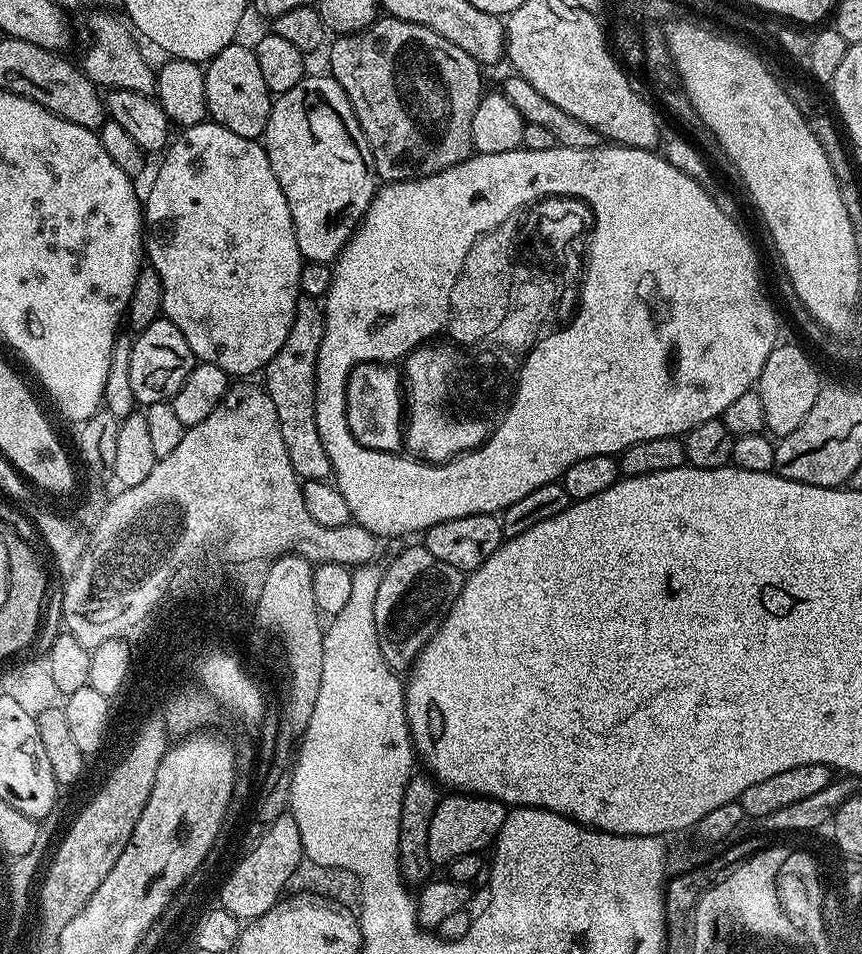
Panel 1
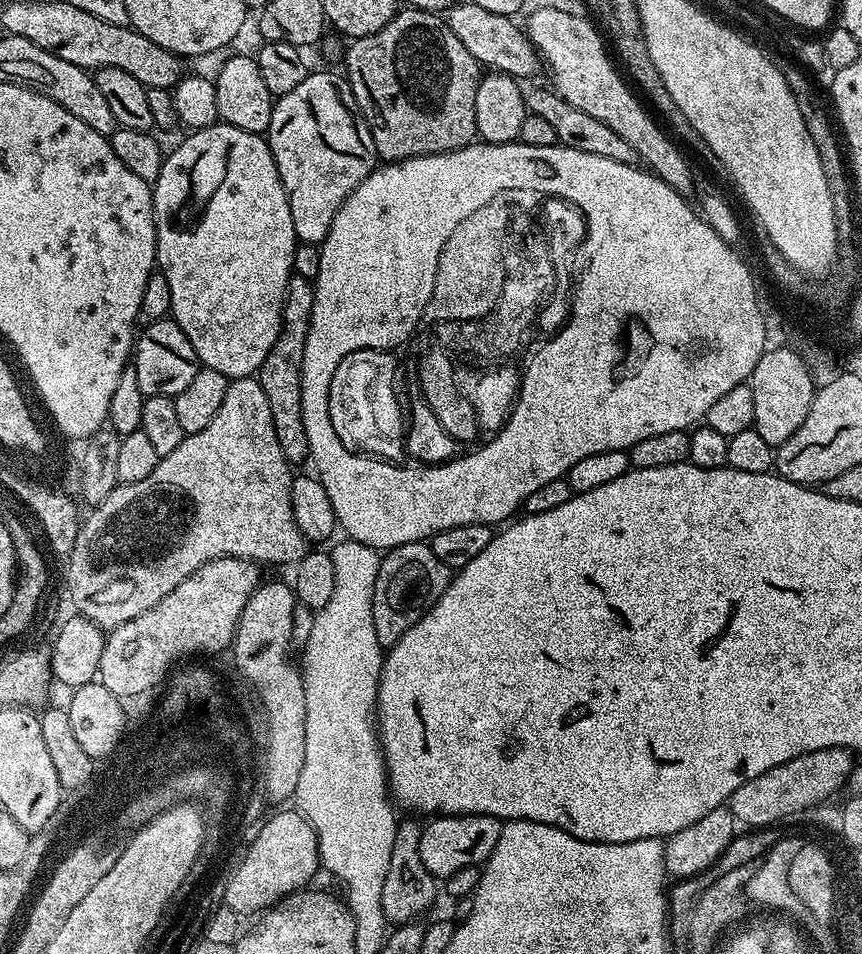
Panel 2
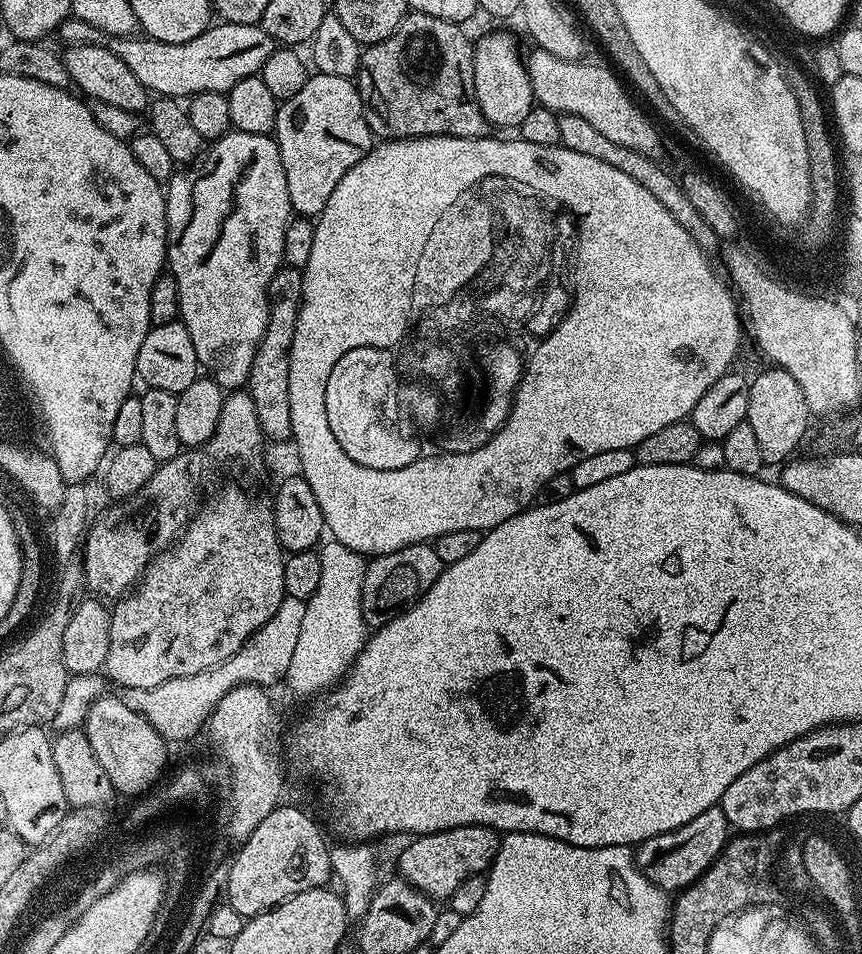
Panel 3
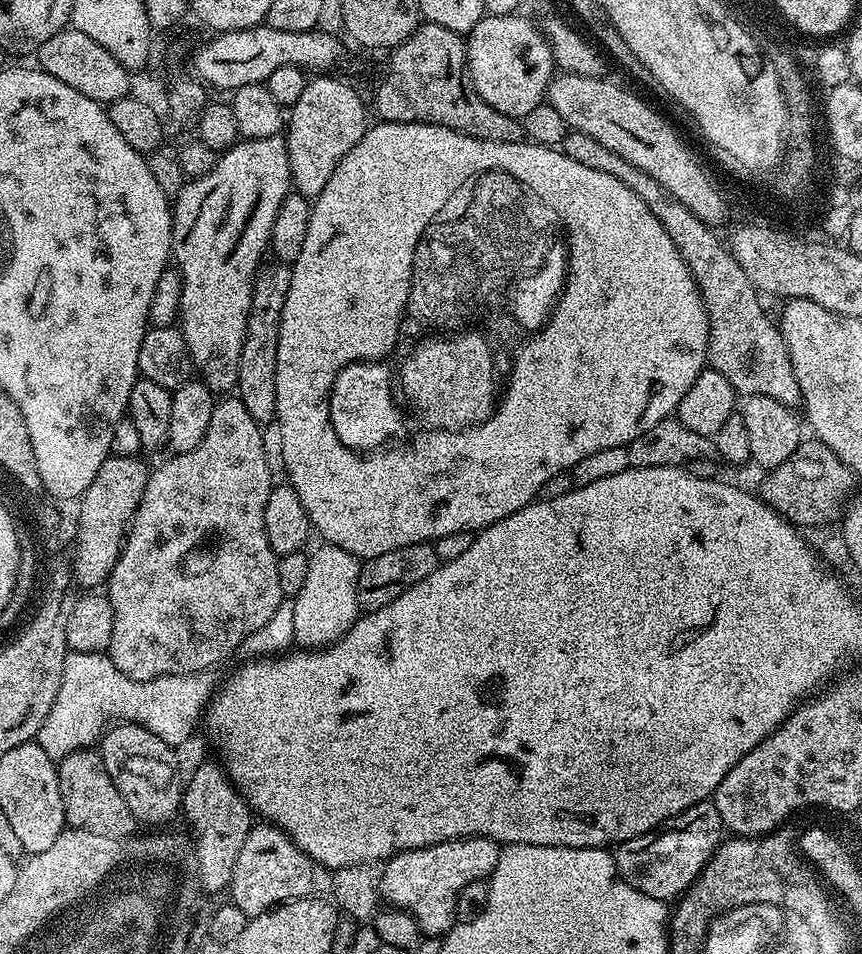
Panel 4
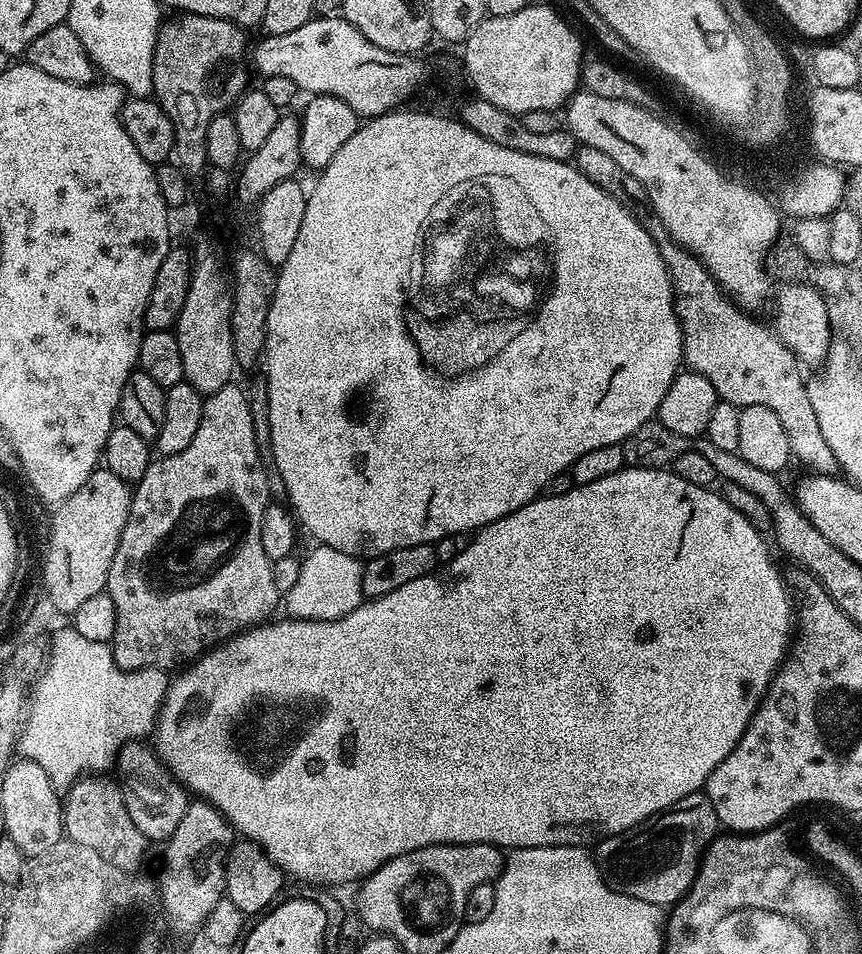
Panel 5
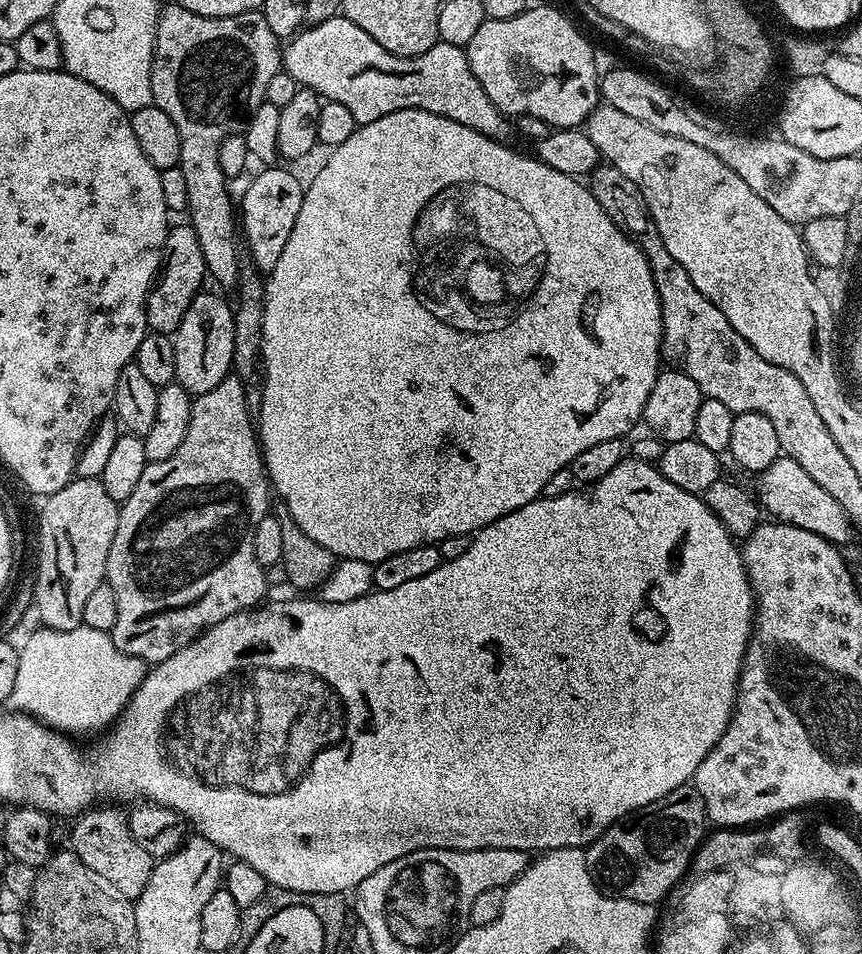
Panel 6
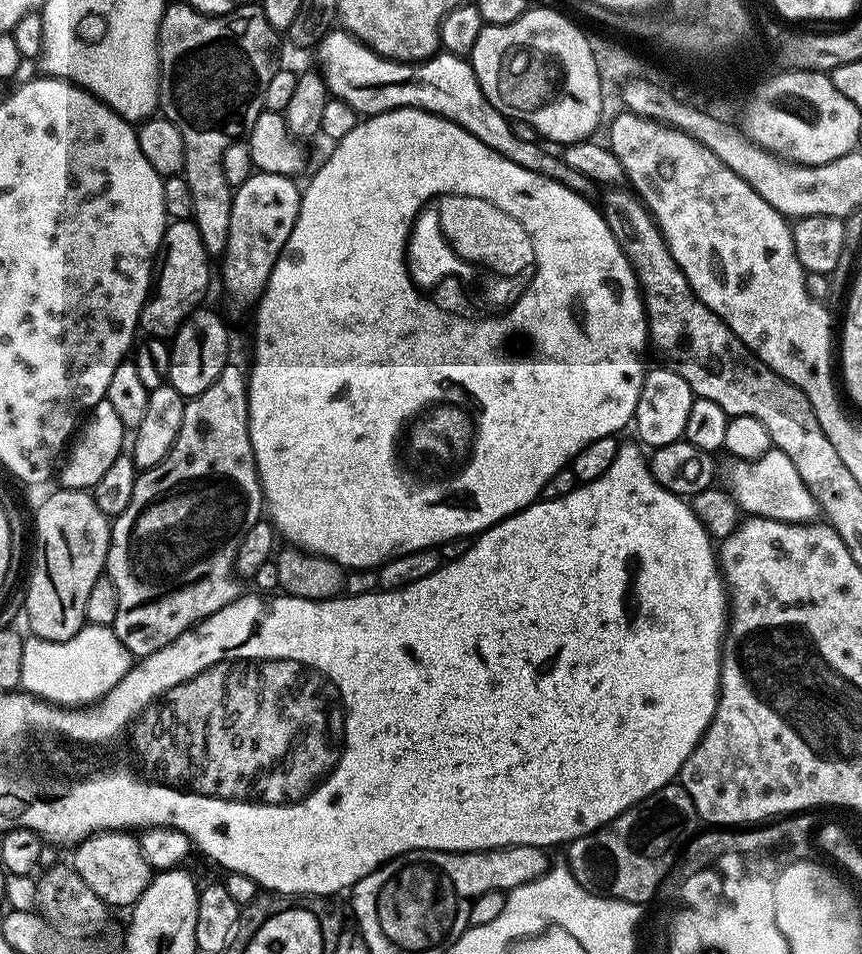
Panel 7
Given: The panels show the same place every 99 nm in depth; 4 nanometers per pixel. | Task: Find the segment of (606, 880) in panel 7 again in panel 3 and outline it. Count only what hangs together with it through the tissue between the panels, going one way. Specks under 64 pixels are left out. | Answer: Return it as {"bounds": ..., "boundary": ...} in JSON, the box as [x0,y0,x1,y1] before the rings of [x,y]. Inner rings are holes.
{"bounds":[635,806,730,894],"boundary":[[[719,806],[698,814],[698,818],[690,818],[686,826],[678,826],[666,834],[658,834],[654,838],[644,840],[635,849],[636,866],[644,873],[654,886],[663,888],[669,894],[679,893],[687,886],[695,883],[704,871],[721,855],[724,844],[730,840],[730,825],[726,814]]]}

